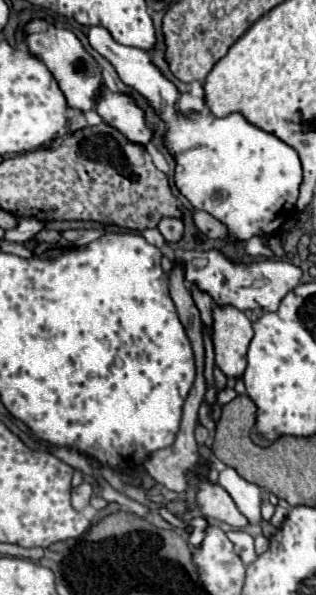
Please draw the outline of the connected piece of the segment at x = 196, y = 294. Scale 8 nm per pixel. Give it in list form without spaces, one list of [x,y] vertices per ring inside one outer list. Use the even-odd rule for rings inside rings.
[[[193,287],[191,293],[193,293],[193,299],[195,299],[195,305],[197,305],[199,311],[201,311],[203,325],[205,325],[207,333],[211,335],[211,333],[213,333],[213,299],[211,299],[207,293],[201,293],[197,287]]]

